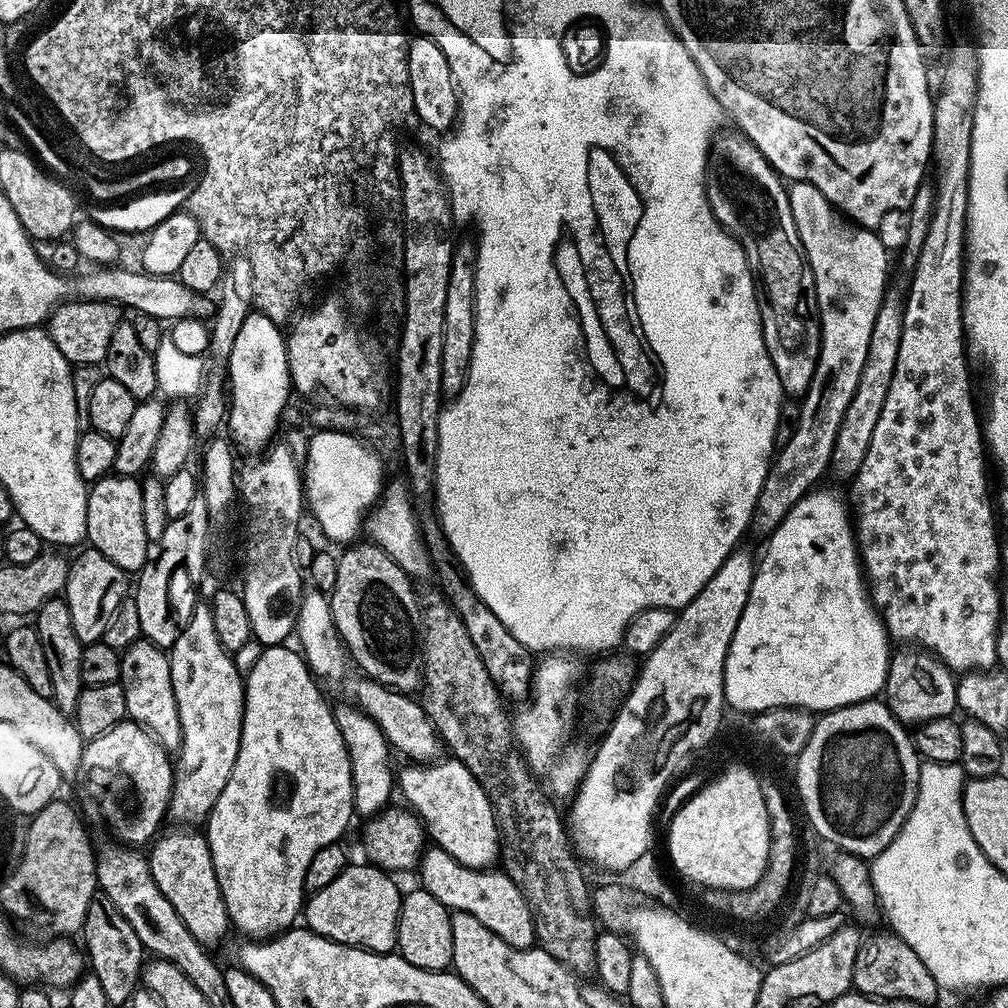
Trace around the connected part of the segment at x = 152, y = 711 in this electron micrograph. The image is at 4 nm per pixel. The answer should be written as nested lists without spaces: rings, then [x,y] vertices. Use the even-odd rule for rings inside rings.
[[[143,638],[135,640],[123,649],[120,657],[120,678],[118,683],[126,694],[126,713],[137,724],[148,729],[163,748],[179,749],[182,726],[178,706],[174,698],[174,686],[170,678],[169,653],[154,646]]]

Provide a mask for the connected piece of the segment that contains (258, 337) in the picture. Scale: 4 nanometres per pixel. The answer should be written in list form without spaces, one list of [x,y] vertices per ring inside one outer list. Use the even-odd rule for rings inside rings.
[[[255,310],[248,313],[246,321],[242,322],[242,327],[238,330],[238,335],[234,338],[233,349],[226,365],[226,376],[230,389],[229,411],[226,417],[226,426],[230,433],[231,441],[248,452],[247,455],[254,456],[263,453],[273,441],[272,437],[278,426],[278,418],[281,416],[287,402],[291,397],[292,387],[289,378],[288,352],[285,333],[281,325],[266,317],[261,312]]]

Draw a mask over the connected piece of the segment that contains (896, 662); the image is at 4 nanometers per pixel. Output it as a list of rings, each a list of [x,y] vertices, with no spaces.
[[[900,646],[891,653],[888,677],[882,693],[883,703],[905,726],[919,726],[934,718],[952,716],[957,711],[957,677],[935,654],[919,646]]]

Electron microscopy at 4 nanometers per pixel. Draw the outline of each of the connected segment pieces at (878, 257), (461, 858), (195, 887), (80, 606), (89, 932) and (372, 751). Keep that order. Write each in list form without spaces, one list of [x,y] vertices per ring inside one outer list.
[[[804,180],[795,181],[788,188],[788,197],[790,214],[794,214],[794,226],[798,226],[798,238],[808,256],[808,265],[816,283],[820,353],[814,378],[810,378],[810,386],[799,401],[798,426],[794,426],[794,435],[790,437],[790,442],[778,449],[769,464],[762,490],[756,499],[756,508],[752,511],[751,531],[756,531],[761,538],[771,536],[772,531],[792,512],[793,506],[821,483],[820,475],[829,469],[838,426],[842,426],[846,406],[850,406],[850,398],[854,396],[854,390],[858,390],[858,378],[862,378],[862,366],[866,366],[866,350],[870,350],[870,330],[874,330],[874,318],[878,318],[878,310],[886,291],[884,282],[888,278],[888,252],[873,229],[861,228],[852,223],[847,216],[832,207],[832,203],[824,197],[822,190],[818,190],[818,186],[807,184]]]
[[[455,758],[439,762],[412,762],[409,768],[399,769],[398,792],[404,795],[403,803],[420,817],[431,843],[446,850],[467,868],[491,869],[501,859],[500,830],[496,826],[496,815],[486,798],[484,787],[466,770],[466,766]]]
[[[200,830],[176,831],[180,832],[165,831],[151,845],[153,848],[148,856],[148,865],[154,874],[154,882],[158,882],[158,890],[166,894],[170,906],[178,910],[178,918],[186,922],[186,930],[194,934],[197,942],[212,950],[230,932],[230,921],[222,890],[218,886],[218,874],[214,874],[214,858],[210,854],[208,838]]]
[[[91,546],[85,547],[85,549],[85,552],[77,554],[76,560],[74,556],[69,565],[68,582],[64,587],[62,598],[68,604],[70,622],[74,622],[74,634],[78,634],[80,643],[83,645],[99,644],[103,641],[104,631],[110,626],[114,614],[124,605],[124,601],[129,595],[130,576],[129,573],[123,572],[118,566],[114,566],[114,562],[110,562],[110,558],[106,558],[106,554],[102,554]]]
[[[98,894],[90,902],[90,910],[86,912],[86,922],[82,929],[84,936],[83,951],[86,953],[87,963],[90,965],[91,975],[98,978],[106,998],[113,1006],[127,1005],[142,980],[142,973],[146,963],[146,950],[134,934],[134,926],[122,918],[122,913],[110,898]]]
[[[355,706],[336,708],[334,715],[336,725],[342,734],[342,742],[350,758],[350,772],[352,774],[352,806],[357,817],[371,818],[389,807],[388,800],[394,796],[394,768],[392,772],[392,756],[390,745],[378,722],[361,712]]]

